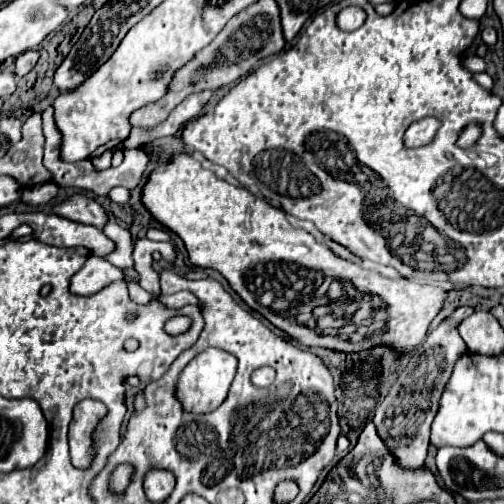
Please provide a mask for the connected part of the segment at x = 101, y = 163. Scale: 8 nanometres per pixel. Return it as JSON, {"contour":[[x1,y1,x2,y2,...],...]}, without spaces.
{"contour":[[119,144,117,148,113,148,113,150,107,150,105,154,97,156,97,158,93,160,95,168,97,168,97,170,105,170,105,168,109,168,109,166,111,166,111,156,113,156,117,150,123,150,123,148,125,148,125,146,123,146,123,144]]}

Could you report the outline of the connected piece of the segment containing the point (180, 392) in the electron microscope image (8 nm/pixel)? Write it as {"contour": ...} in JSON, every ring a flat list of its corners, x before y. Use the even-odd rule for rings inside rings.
{"contour":[[205,348,203,352,199,352,181,372,181,378,177,382,177,398,181,398,181,404,185,406,185,410,193,412,193,414,205,414,215,410,217,406,221,406,233,376,237,370,237,358,221,348],[229,356,229,360,227,360],[223,362,229,362,227,368,223,368]]}

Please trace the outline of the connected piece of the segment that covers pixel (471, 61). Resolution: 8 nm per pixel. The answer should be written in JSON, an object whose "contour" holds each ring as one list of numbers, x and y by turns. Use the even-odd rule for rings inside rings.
{"contour":[[475,54,465,56,465,66,467,66,467,70,473,73,485,72,487,68,485,60,483,60,483,58,479,58,479,56,475,56]]}

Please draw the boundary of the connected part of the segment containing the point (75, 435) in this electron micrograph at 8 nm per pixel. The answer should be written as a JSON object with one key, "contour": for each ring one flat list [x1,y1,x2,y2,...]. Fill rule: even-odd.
{"contour":[[83,400,73,410,69,426,71,460,77,468,89,468,93,462,93,432,99,422,107,416,107,406,95,400]]}

